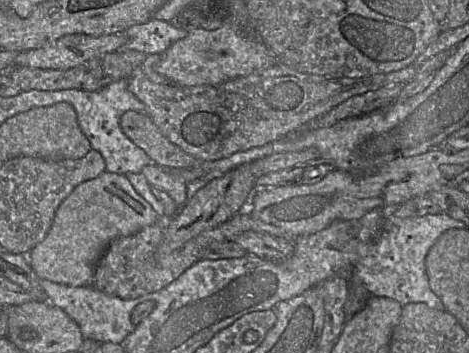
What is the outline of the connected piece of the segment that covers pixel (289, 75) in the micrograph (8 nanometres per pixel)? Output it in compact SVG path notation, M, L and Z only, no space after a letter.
M277 64L217 85L181 87L154 83L142 67L137 67L125 81L144 104L145 114L171 143L207 162L283 138L349 98L397 83L406 84L416 72L417 68L409 66L386 74L333 79L299 73Z

